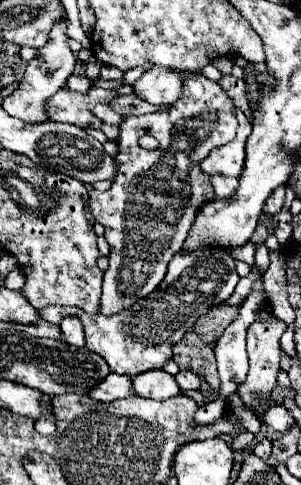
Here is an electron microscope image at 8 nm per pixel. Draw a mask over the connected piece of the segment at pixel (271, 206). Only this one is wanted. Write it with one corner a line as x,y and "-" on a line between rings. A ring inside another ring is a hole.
281,185
279,189
275,189
275,193
265,201
265,207
263,207
263,213
279,213
281,207
285,203
285,187

